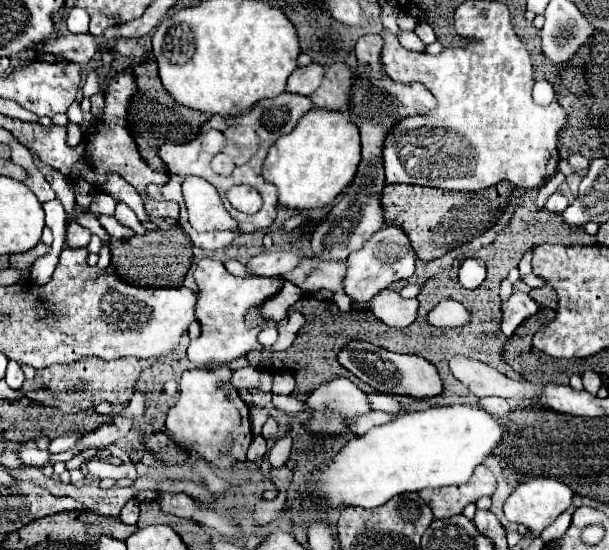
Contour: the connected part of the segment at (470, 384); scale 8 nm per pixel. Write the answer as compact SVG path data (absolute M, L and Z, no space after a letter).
M453 356L449 360L451 374L463 382L479 400L487 396L501 396L501 398L531 398L541 384L529 384L525 380L511 380L503 376L499 370L467 358L467 356Z

